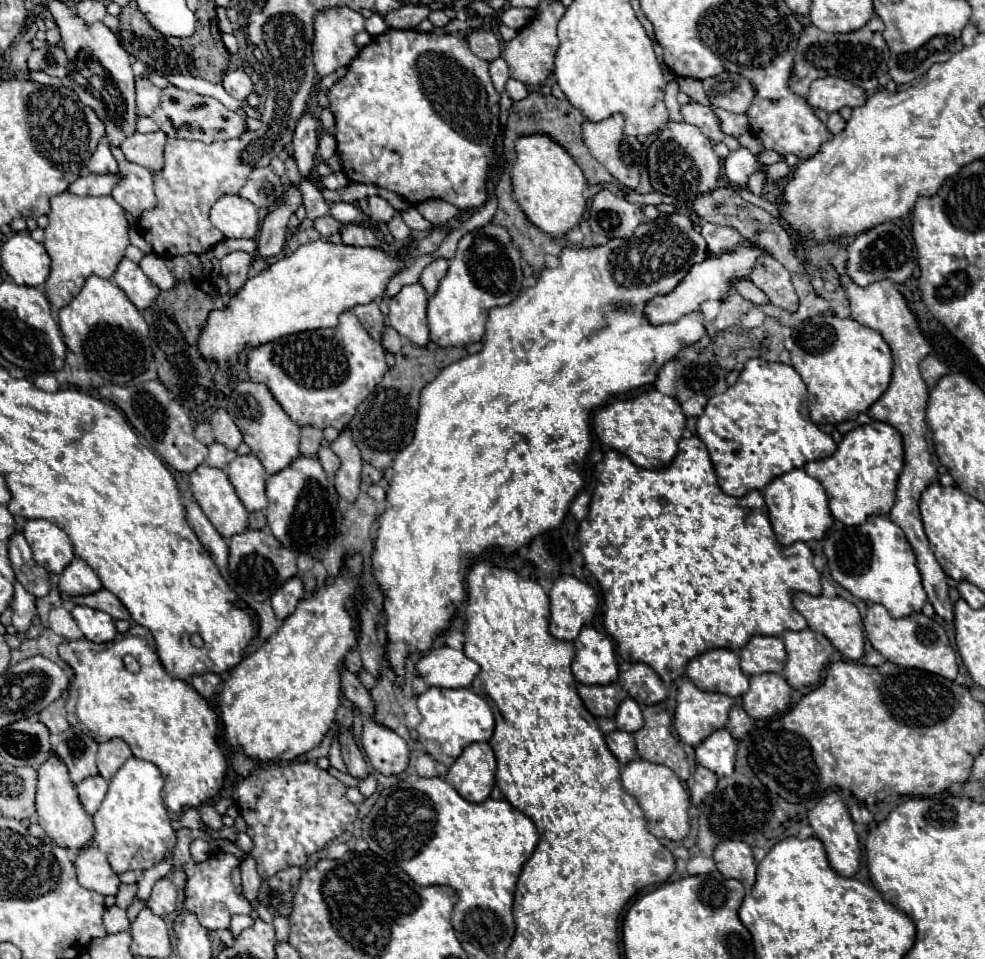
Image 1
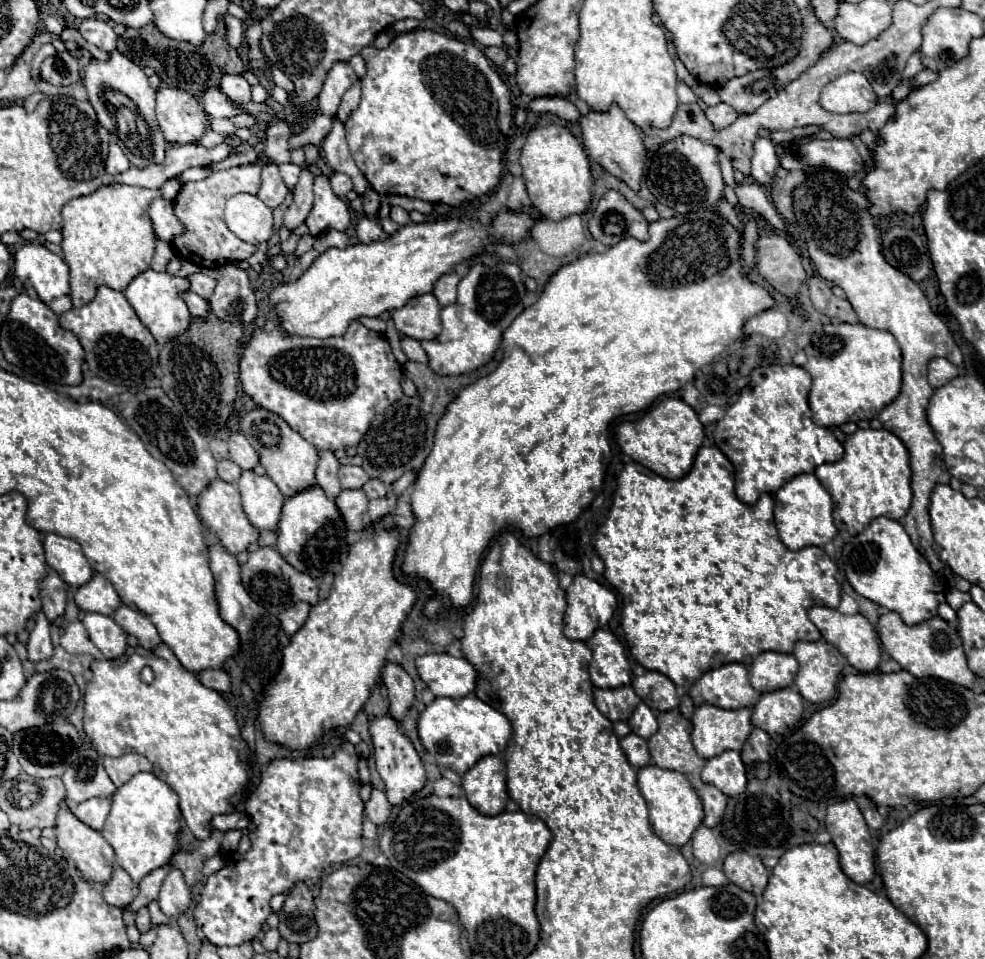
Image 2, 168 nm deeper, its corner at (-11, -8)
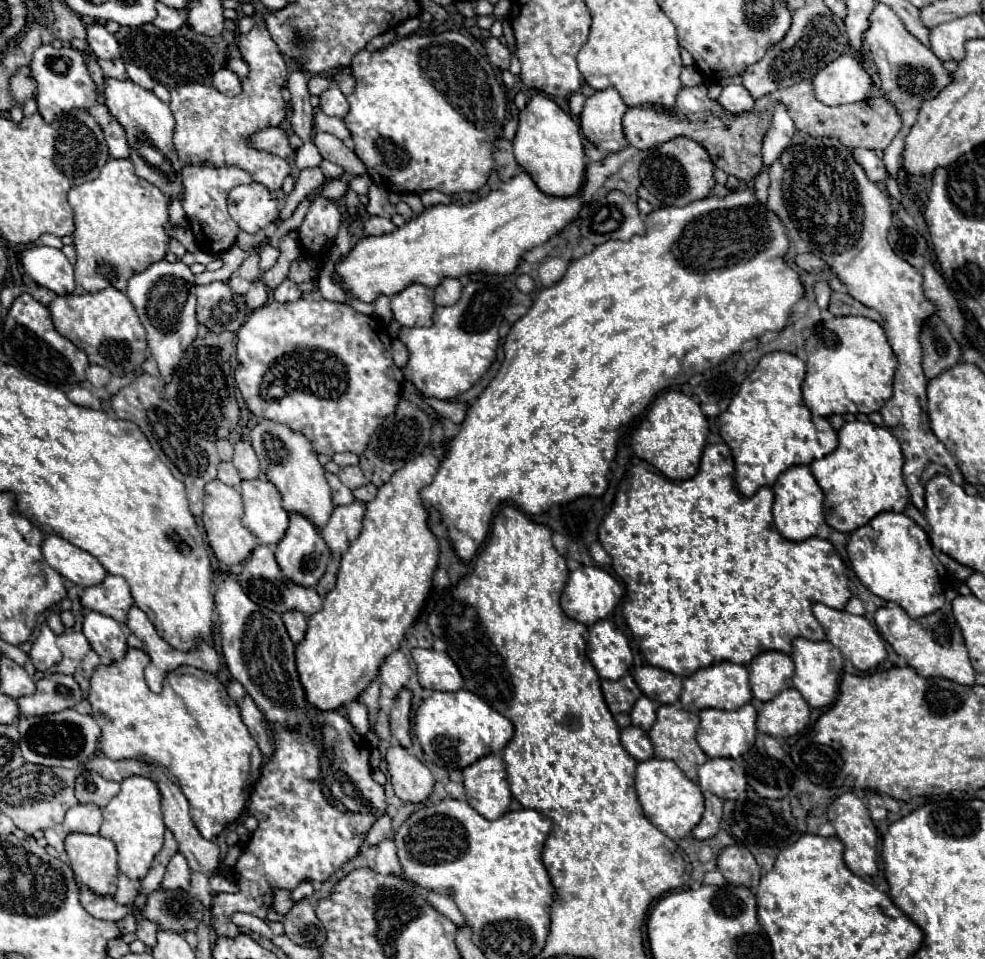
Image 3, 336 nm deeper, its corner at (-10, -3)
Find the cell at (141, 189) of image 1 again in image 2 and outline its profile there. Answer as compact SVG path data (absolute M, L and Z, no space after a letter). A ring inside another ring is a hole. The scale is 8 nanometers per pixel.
M158 198L158 200L152 202L152 206L150 206L150 218L152 218L154 230L156 230L156 234L158 234L158 238L162 242L170 244L172 238L184 234L184 226L176 218L172 202L168 202L164 198Z

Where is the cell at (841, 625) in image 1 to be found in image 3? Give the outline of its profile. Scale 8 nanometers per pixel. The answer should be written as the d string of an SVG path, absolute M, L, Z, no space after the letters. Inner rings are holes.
M815 603L813 605L813 615L817 617L817 621L823 625L827 641L831 641L835 647L841 649L843 657L849 659L859 671L869 671L875 669L885 657L885 641L883 637L877 633L877 629L869 623L867 617L859 617L859 615L851 615L845 609L831 609L823 603Z

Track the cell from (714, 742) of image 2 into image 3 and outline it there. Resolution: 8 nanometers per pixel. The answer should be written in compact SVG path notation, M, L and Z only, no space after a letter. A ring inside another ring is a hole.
M751 703L737 711L703 709L697 743L709 757L739 757L755 743L757 711Z

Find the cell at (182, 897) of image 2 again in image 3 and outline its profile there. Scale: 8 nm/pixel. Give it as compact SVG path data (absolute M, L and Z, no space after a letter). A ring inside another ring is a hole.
M175 853L167 865L167 873L163 877L161 887L169 889L169 891L175 891L175 889L187 891L189 889L189 877L191 877L191 869L189 869L185 857L181 853Z

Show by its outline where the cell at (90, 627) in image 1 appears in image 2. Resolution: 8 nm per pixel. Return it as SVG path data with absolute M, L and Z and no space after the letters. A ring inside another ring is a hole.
M86 612L82 622L88 630L90 640L104 654L104 658L112 660L124 654L128 634L114 622L114 618L98 614L98 612Z

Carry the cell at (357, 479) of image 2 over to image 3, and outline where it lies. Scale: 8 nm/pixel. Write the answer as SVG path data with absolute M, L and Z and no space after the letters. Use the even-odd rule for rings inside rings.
M343 467L337 475L339 475L341 483L347 485L349 489L357 489L359 485L365 485L367 483L361 467Z

